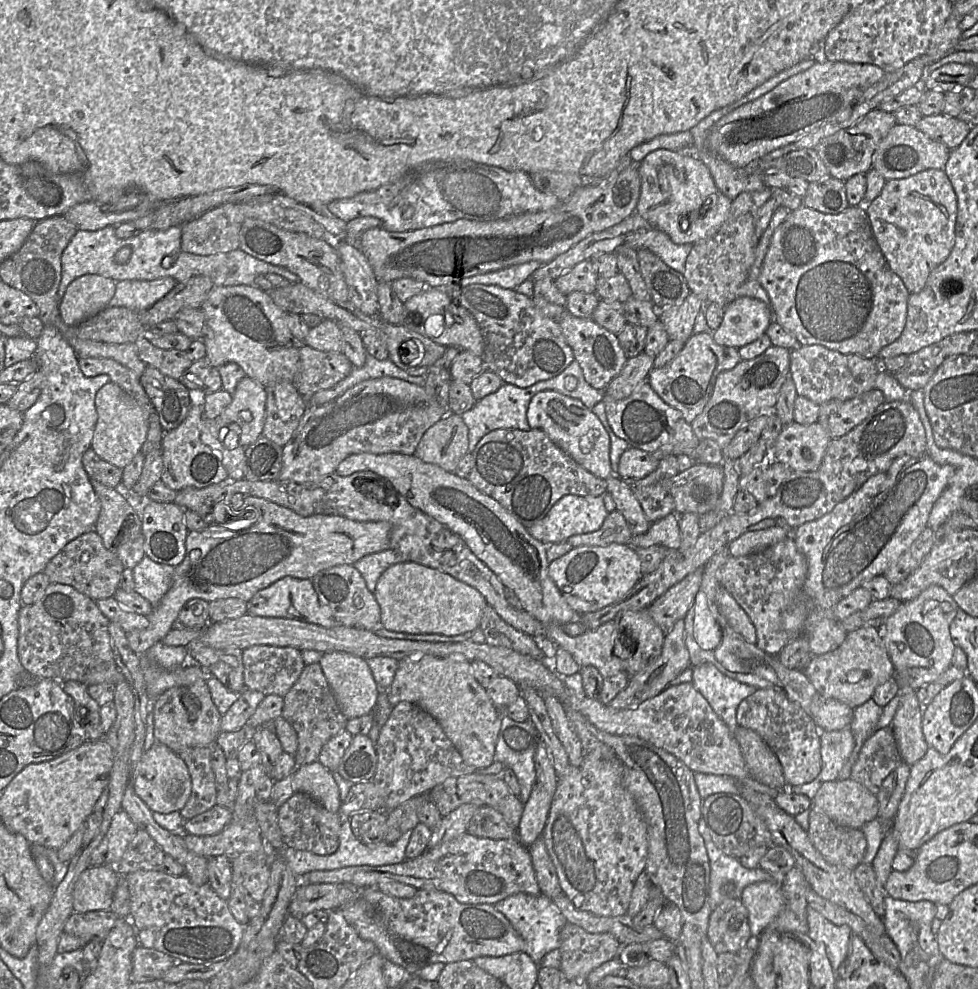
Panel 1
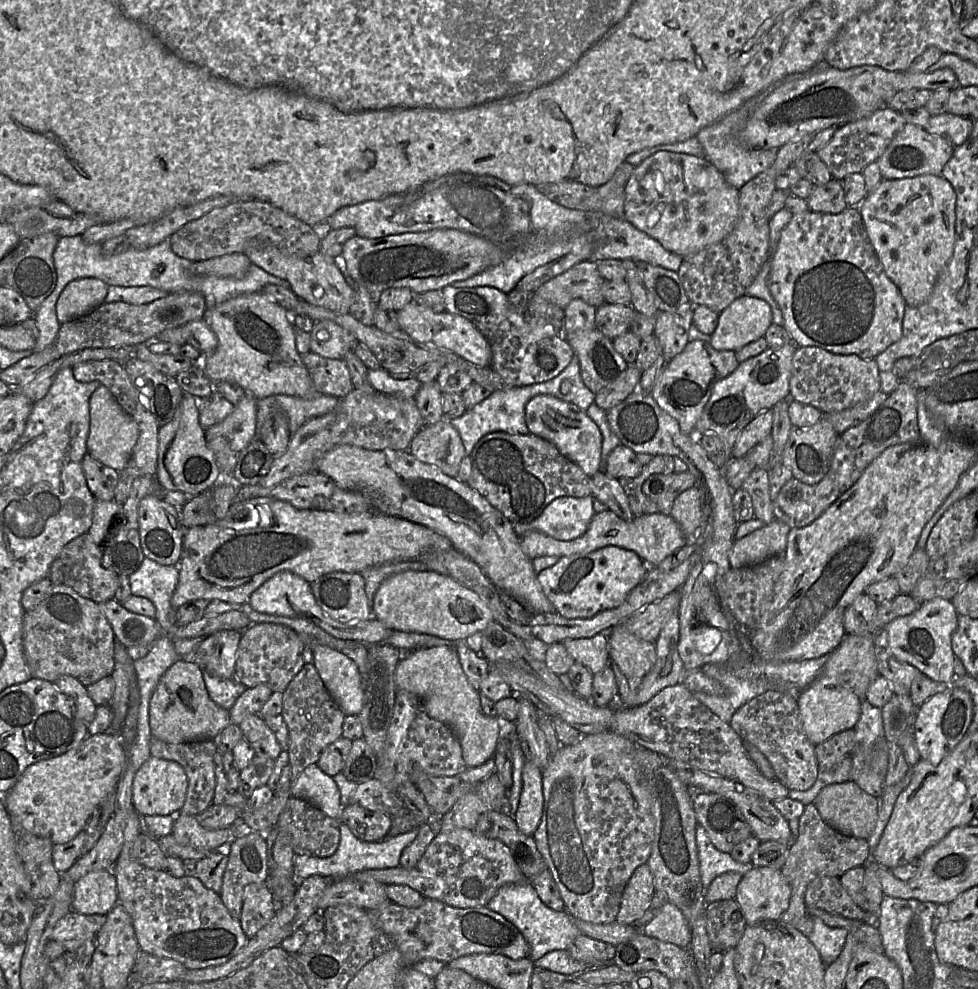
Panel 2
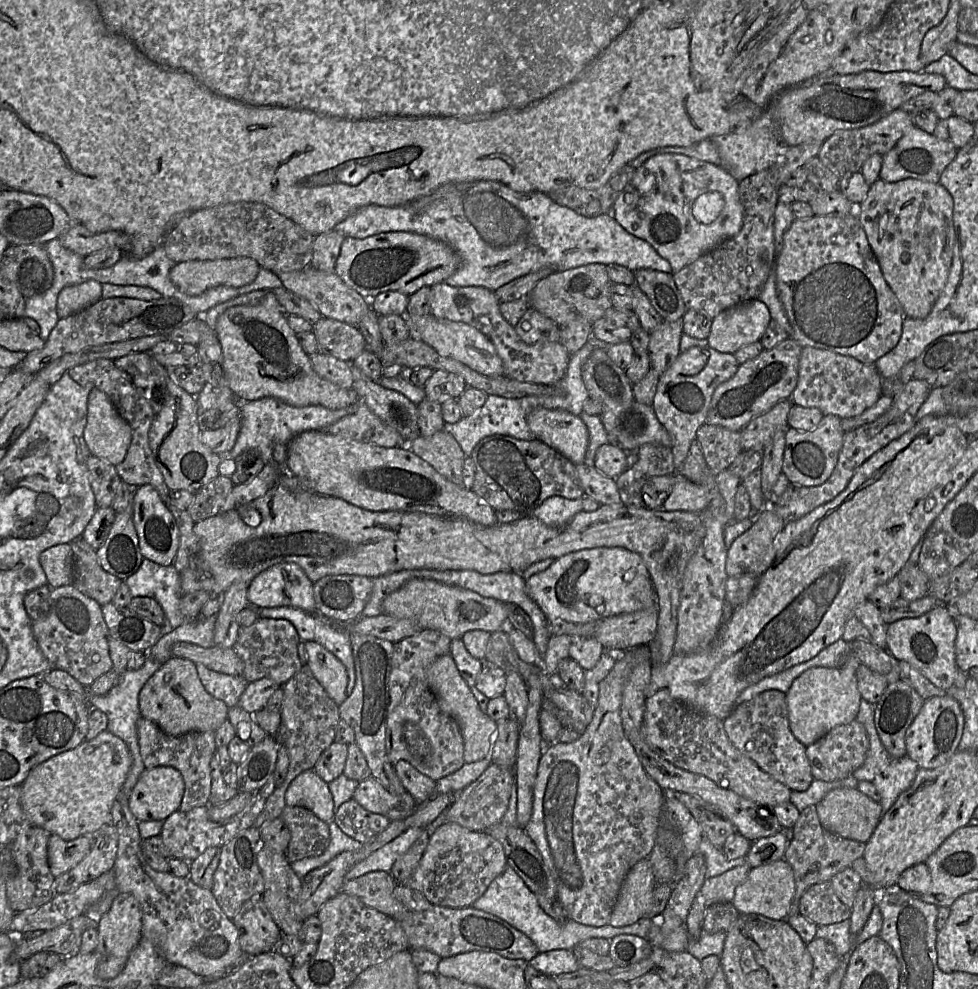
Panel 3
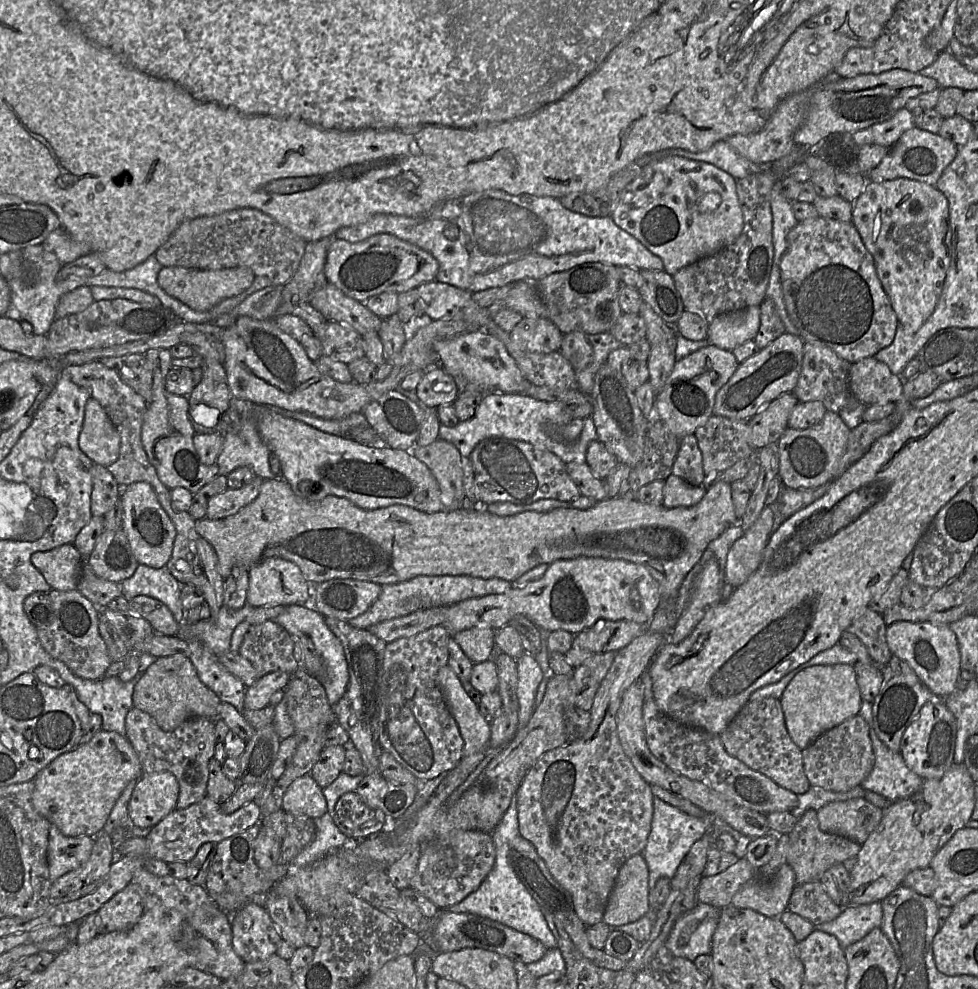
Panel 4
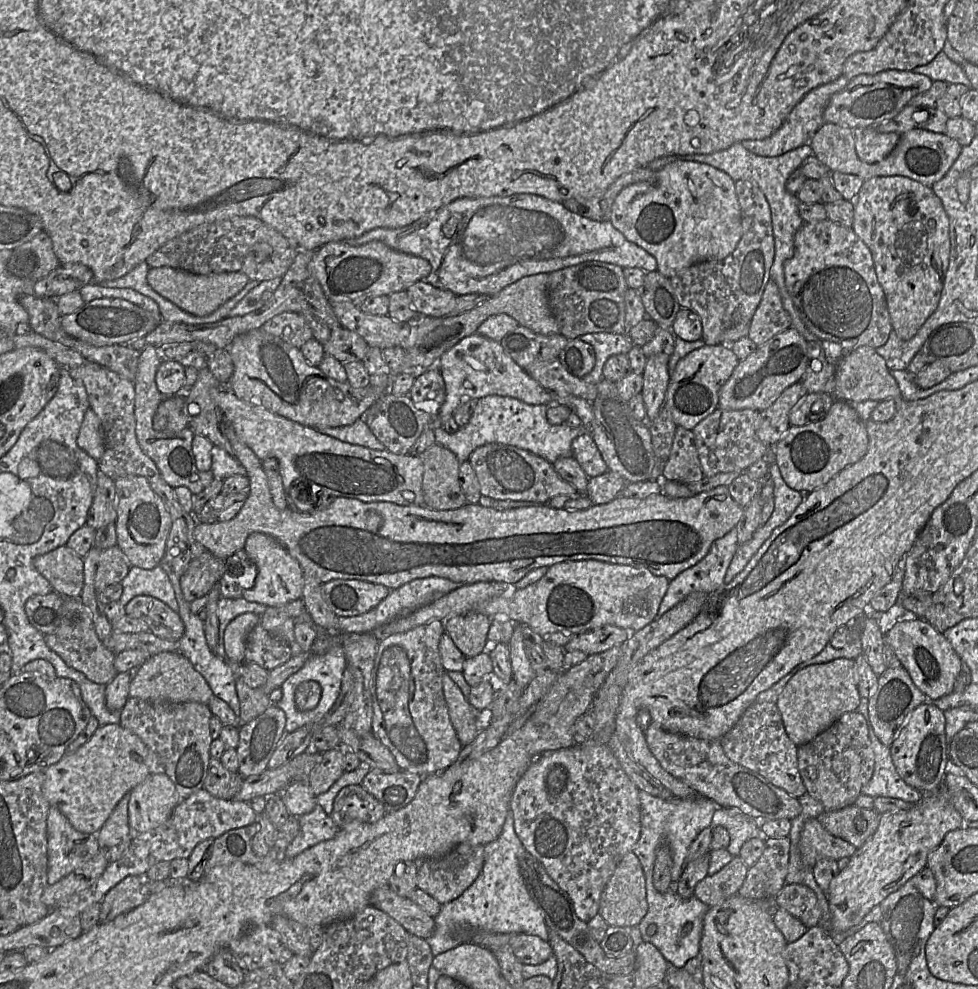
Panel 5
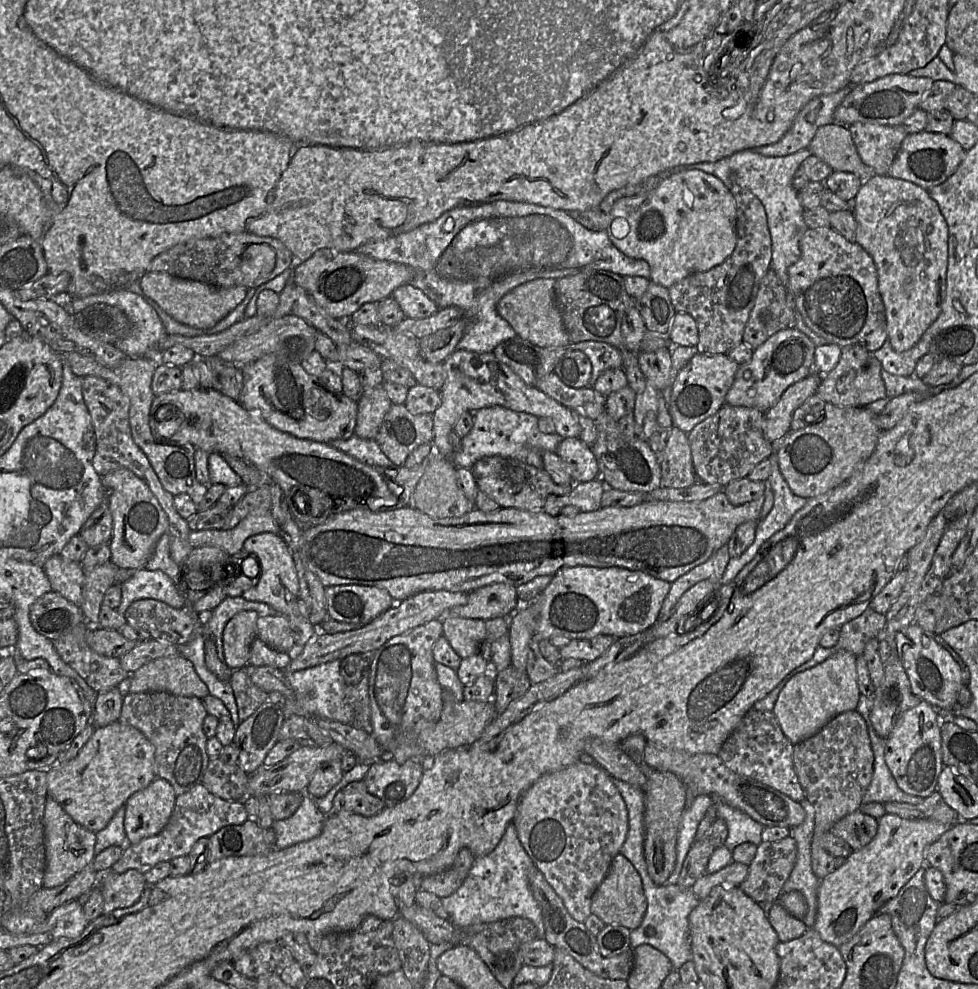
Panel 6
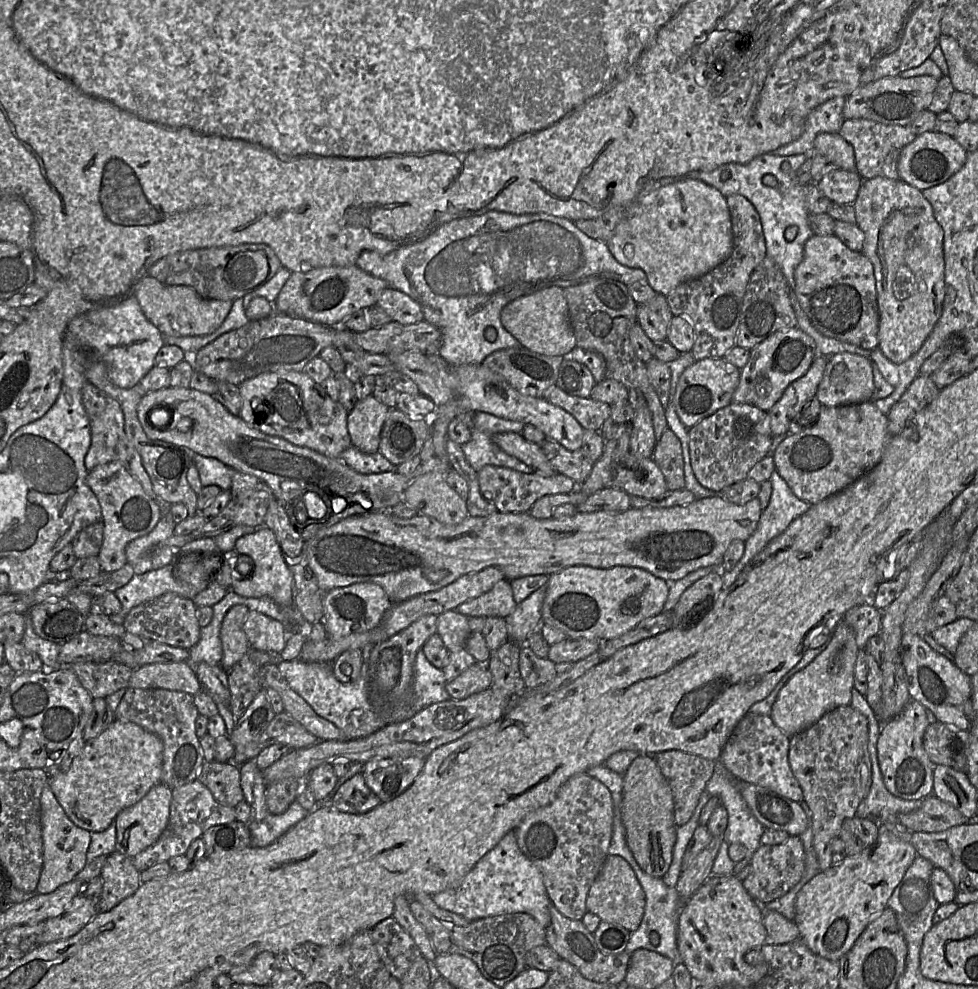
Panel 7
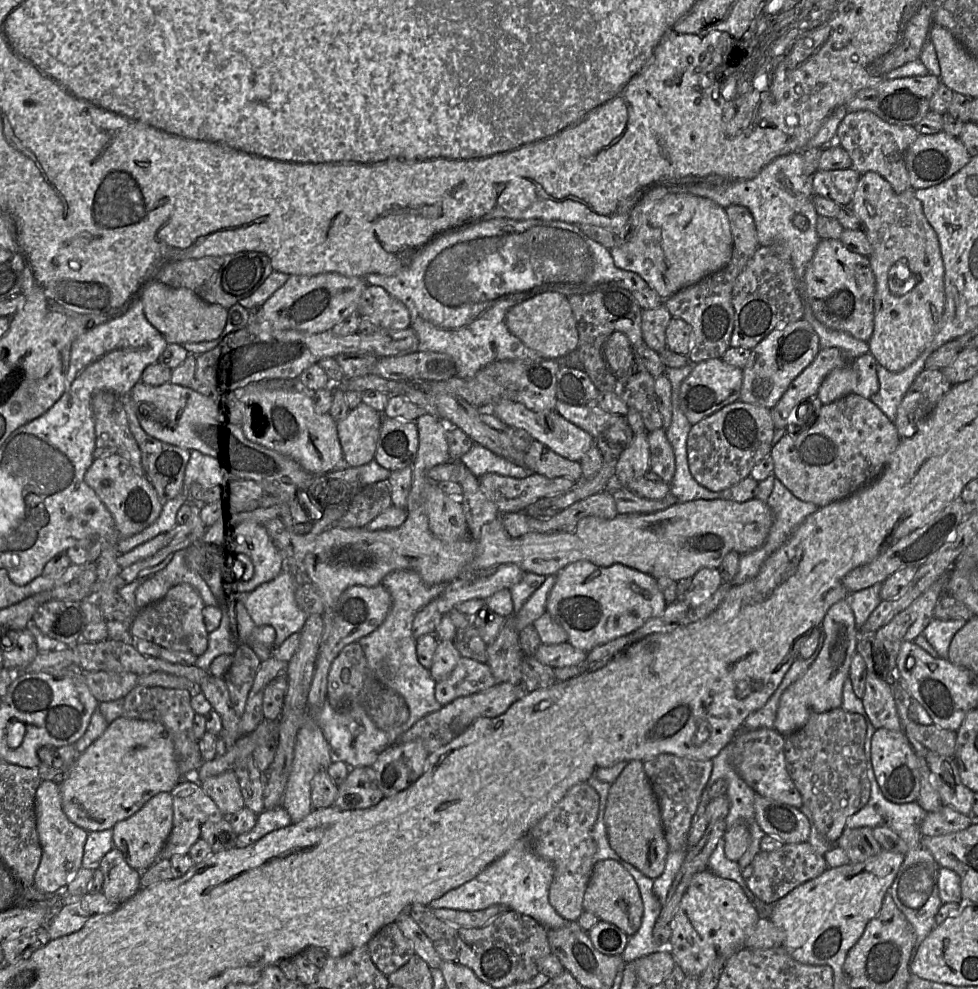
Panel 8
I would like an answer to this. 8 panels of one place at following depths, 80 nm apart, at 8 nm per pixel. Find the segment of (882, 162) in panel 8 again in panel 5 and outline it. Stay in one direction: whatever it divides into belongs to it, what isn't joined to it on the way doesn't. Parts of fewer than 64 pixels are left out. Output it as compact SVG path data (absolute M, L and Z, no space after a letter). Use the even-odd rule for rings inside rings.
M875 127L858 128L853 131L857 156L869 164L885 159L901 137L895 132L879 132Z

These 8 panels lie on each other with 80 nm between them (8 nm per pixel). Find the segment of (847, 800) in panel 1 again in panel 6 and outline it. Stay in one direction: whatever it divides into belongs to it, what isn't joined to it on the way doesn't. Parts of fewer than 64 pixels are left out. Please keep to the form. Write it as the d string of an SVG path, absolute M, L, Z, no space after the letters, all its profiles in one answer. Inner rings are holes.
M857 810L838 820L829 832L858 851L874 839L877 831L878 820Z

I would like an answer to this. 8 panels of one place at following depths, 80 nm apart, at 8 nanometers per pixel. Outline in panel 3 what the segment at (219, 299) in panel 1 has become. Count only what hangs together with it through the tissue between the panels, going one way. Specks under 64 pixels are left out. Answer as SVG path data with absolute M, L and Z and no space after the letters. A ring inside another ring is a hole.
M268 292L256 305L228 308L217 318L214 329L222 349L225 379L240 401L272 397L296 407L320 405L331 410L356 406L360 402L353 388L337 386L314 371L309 355L301 347L273 292Z

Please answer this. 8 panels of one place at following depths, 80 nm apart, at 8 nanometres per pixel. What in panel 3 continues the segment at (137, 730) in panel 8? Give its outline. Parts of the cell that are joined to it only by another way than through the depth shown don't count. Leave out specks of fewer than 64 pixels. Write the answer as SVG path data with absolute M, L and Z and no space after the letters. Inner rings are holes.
M109 731L34 767L21 784L21 806L28 820L66 841L93 836L110 823L111 808L132 765L127 745Z

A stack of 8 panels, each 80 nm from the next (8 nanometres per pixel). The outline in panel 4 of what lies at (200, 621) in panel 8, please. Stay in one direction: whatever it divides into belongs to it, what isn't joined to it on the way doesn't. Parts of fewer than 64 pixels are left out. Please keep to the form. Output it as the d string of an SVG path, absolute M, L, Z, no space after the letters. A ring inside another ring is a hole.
M137 596L129 601L129 612L143 617L155 633L164 636L177 636L180 624L175 620L168 607L149 596Z

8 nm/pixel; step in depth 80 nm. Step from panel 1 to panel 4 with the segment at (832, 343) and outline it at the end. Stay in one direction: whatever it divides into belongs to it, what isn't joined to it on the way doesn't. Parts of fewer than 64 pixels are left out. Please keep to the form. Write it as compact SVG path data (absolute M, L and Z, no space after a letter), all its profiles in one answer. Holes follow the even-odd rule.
M821 216L797 222L787 235L780 271L788 316L805 343L828 347L842 359L854 363L873 357L893 342L899 325L897 316L878 278L874 259L852 222Z

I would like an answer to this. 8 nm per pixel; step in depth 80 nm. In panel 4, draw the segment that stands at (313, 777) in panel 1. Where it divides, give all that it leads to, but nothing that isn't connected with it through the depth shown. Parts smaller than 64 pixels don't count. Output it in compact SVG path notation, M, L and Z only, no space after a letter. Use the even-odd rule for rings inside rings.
M310 775L297 778L284 794L282 809L286 813L319 818L327 813L323 789Z

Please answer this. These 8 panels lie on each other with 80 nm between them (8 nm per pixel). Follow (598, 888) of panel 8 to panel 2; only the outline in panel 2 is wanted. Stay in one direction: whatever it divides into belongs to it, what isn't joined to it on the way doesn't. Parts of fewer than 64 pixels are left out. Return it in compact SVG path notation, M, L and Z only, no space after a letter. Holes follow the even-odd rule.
M647 863L640 865L629 879L615 921L631 925L640 919L655 892L653 876Z

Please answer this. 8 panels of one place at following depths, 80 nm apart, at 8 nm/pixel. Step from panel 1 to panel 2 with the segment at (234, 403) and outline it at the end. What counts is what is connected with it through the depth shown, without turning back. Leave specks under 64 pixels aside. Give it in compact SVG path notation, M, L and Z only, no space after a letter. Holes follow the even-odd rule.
M245 393L222 422L205 430L205 440L225 437L230 448L239 452L256 438L256 421L257 399Z

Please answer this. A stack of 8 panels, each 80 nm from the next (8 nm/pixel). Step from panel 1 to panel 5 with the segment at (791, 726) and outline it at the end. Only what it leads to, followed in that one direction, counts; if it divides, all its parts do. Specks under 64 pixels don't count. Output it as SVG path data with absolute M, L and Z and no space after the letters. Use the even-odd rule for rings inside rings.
M753 702L720 742L724 753L732 762L760 774L795 798L806 794L807 790L798 770L797 746L785 731L776 703Z

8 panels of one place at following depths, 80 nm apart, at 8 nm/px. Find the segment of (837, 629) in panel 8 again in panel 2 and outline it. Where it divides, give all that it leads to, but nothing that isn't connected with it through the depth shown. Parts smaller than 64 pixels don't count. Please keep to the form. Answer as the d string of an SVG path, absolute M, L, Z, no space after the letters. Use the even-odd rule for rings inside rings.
M818 680L802 689L796 697L802 728L808 739L817 745L834 734L853 729L861 714L861 699L844 687L826 686Z

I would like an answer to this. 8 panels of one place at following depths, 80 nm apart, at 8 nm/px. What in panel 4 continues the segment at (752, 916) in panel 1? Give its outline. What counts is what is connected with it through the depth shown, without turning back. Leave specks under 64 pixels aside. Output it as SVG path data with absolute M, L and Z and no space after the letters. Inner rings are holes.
M785 863L770 880L758 880L754 875L735 893L732 905L752 909L771 918L779 918L787 910L795 885L795 873Z

